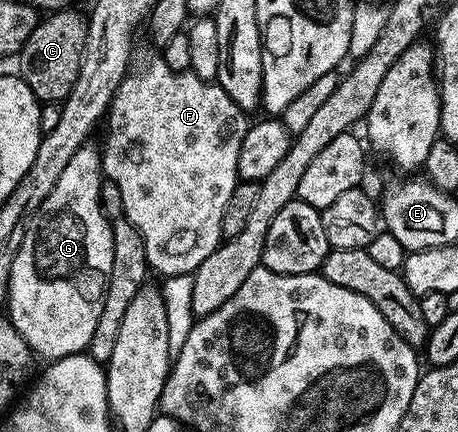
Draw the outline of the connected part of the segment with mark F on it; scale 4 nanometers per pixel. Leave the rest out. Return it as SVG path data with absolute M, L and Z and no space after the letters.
M159 57L155 59L155 63L151 63L147 67L147 72L144 73L140 79L134 79L134 77L128 77L124 79L122 87L119 88L115 93L115 98L112 99L109 108L109 120L111 119L111 124L108 125L107 131L107 144L102 144L101 154L103 156L103 174L108 180L111 179L115 182L115 187L119 190L119 196L117 196L118 202L121 204L121 209L129 217L131 224L139 230L141 237L145 241L145 253L147 254L147 262L152 268L155 267L160 271L160 276L166 277L169 275L191 275L193 272L199 268L201 261L205 261L205 257L209 257L209 253L213 253L219 244L224 242L223 230L221 229L221 217L225 217L225 205L229 205L229 197L233 197L233 189L235 184L240 180L239 170L237 169L237 153L241 151L241 141L245 141L245 133L247 132L249 126L248 116L240 107L229 97L229 93L225 93L225 89L221 89L217 85L212 85L206 79L198 79L195 74L191 72L190 69L186 71L171 71L169 65L165 65L163 58Z

